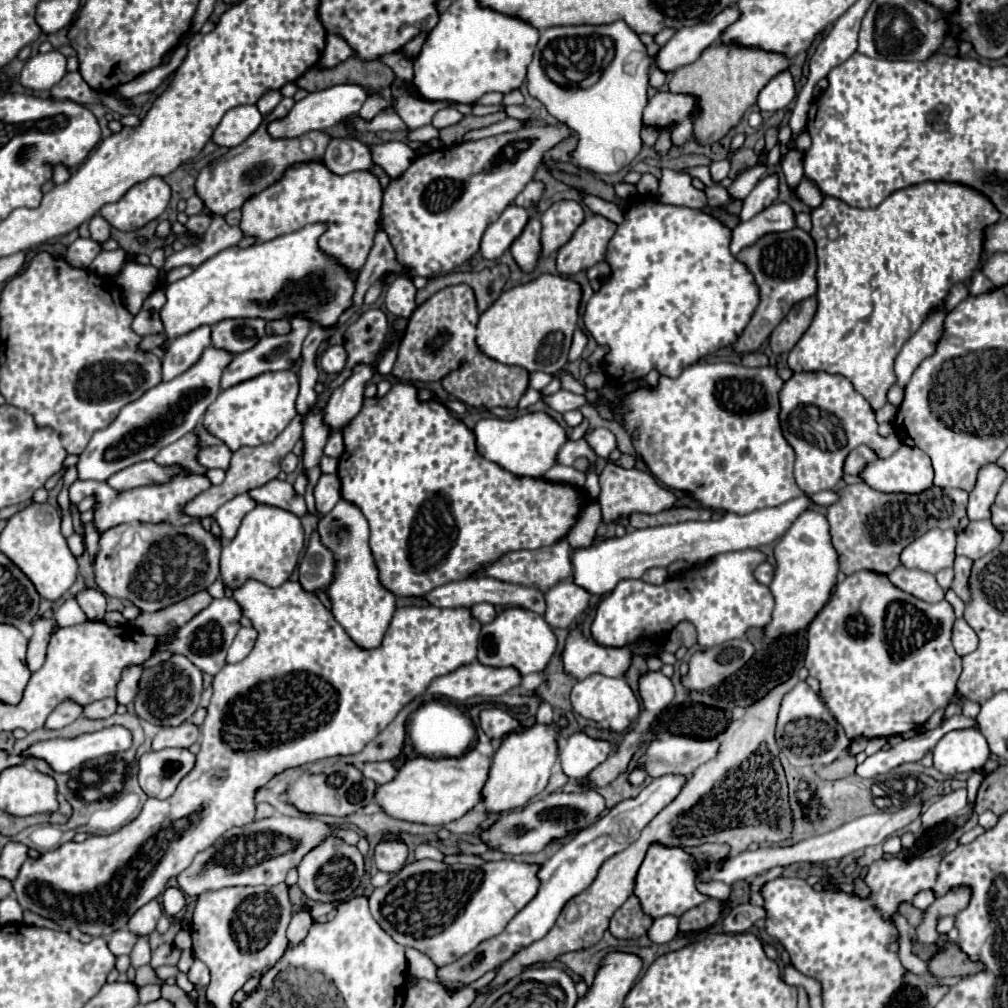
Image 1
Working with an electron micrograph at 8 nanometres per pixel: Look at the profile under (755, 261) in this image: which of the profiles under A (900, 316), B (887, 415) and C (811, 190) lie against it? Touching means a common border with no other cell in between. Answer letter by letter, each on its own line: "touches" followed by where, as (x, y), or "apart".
A: touches (816, 261)
B: apart
C: apart

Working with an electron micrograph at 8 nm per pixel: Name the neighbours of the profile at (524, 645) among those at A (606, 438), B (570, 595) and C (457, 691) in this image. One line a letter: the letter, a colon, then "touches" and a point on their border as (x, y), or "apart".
A: apart
B: touches (546, 622)
C: touches (500, 667)

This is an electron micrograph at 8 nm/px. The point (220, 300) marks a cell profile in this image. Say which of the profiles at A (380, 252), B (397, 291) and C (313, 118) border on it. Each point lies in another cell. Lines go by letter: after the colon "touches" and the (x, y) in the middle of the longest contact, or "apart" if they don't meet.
A: touches (352, 301)
B: apart
C: apart

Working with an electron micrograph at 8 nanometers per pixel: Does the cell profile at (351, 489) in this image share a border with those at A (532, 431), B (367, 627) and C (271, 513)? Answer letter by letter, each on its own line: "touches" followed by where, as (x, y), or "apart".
A: touches (495, 462)
B: touches (370, 548)
C: apart

